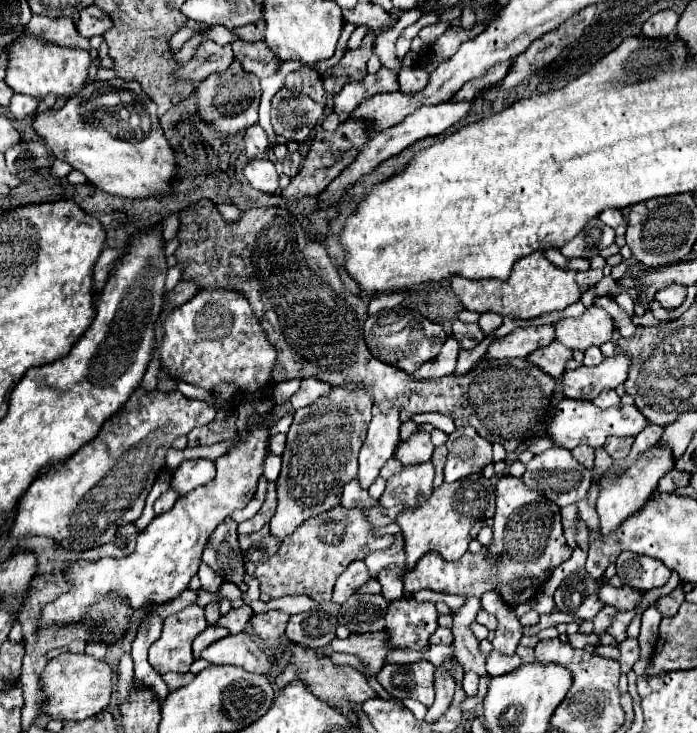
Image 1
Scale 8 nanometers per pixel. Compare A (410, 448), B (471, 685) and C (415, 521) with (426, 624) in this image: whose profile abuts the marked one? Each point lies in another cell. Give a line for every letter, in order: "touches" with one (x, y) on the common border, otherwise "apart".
A: apart
B: apart
C: apart

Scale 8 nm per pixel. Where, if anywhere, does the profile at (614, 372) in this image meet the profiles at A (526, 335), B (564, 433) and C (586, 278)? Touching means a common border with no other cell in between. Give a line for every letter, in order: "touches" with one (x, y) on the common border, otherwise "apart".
A: apart
B: touches (578, 399)
C: apart

